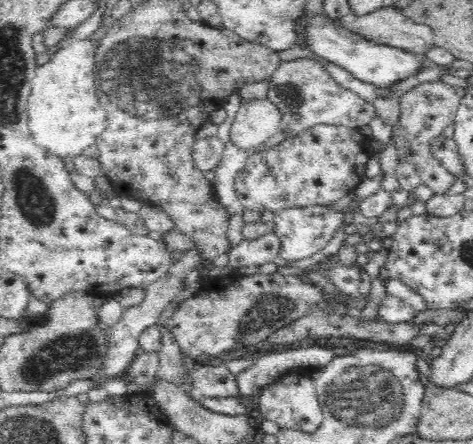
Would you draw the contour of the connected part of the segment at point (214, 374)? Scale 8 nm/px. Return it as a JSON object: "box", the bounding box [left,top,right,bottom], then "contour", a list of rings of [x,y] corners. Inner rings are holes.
{"box":[191,364,240,397],"contour":[[[223,364],[218,366],[199,365],[191,370],[194,391],[208,397],[240,396],[235,374]]]}

